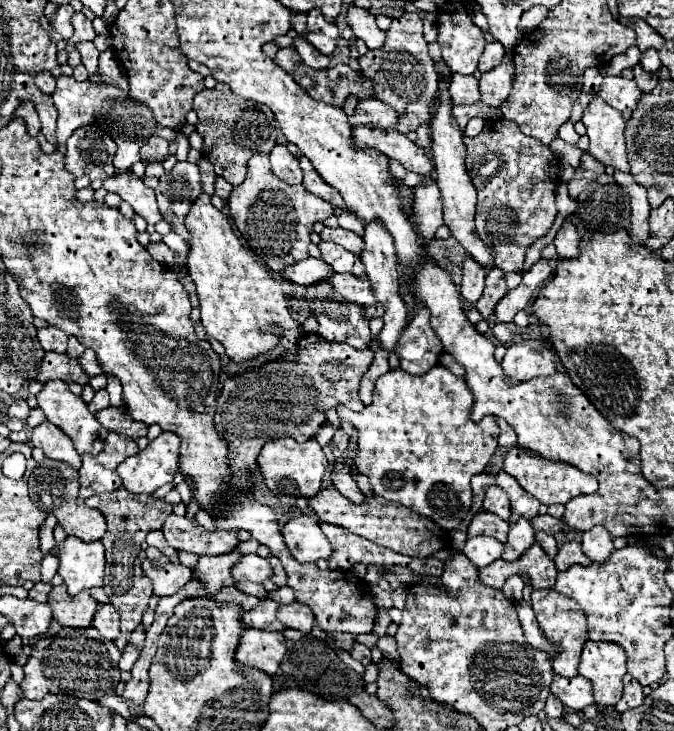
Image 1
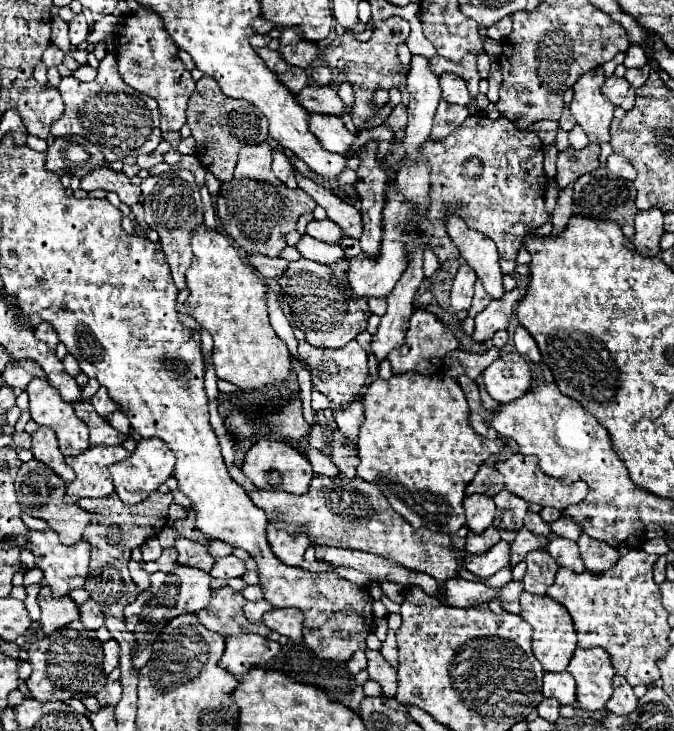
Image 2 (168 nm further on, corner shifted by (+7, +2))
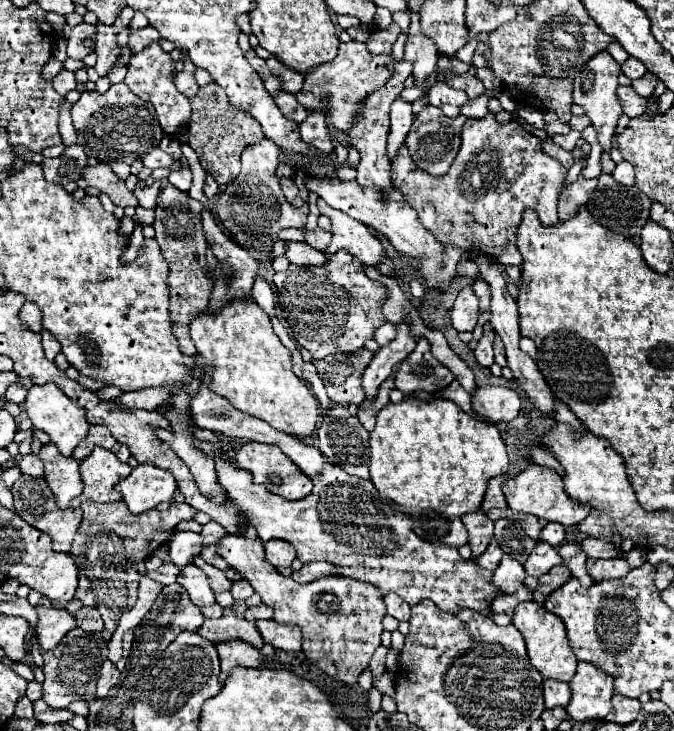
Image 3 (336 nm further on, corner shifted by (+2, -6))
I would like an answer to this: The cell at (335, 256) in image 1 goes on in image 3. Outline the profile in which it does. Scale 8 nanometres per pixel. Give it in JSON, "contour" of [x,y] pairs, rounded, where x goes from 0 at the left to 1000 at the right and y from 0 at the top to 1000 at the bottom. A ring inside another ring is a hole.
{"contour":[[[424,331],[424,347],[421,347],[433,361],[442,364],[478,364],[484,361],[487,350],[460,339],[454,331]]]}

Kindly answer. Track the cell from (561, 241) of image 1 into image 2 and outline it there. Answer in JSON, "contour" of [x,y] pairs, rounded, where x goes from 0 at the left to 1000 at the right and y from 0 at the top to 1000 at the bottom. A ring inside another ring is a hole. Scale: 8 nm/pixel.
{"contour":[[[844,252],[841,257],[835,257],[829,263],[829,271],[826,271],[826,282],[820,287],[820,320],[832,320],[832,315],[841,309],[844,298],[847,298],[847,265],[850,265],[850,254]]]}

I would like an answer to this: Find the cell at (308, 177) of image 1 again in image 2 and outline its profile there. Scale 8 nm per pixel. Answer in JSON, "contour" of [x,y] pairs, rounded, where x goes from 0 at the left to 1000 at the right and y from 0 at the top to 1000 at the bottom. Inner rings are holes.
{"contour":[[[441,235],[441,254],[447,260],[453,260],[476,285],[482,285],[485,298],[506,309],[509,323],[521,323],[521,326],[536,323],[536,315],[539,315],[536,312],[536,290],[524,279],[497,268],[491,260],[464,249],[461,244],[450,241],[447,235]]]}

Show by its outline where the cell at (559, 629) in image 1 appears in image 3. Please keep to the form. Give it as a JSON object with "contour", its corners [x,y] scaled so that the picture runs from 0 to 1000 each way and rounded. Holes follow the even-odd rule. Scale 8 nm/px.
{"contour":[[[772,824],[772,829],[766,829],[766,834],[763,834],[760,854],[774,865],[777,878],[780,878],[780,889],[783,889],[783,900],[786,900],[789,911],[807,927],[822,927],[831,933],[849,930],[849,922],[855,919],[858,903],[855,903],[852,892],[846,889],[840,862],[837,862],[837,851],[831,845],[825,845],[819,837],[807,834],[795,824]]]}

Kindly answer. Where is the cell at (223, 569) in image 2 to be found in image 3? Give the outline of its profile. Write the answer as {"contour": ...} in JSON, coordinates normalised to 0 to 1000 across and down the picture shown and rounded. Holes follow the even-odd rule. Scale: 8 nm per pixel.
{"contour":[[[297,761],[285,763],[285,772],[288,772],[288,774],[294,774],[297,780],[303,780],[303,785],[309,788],[312,802],[315,802],[315,807],[318,807],[318,810],[332,810],[332,807],[341,807],[341,804],[344,804],[344,796],[335,791],[335,785],[332,785],[329,780],[323,780],[320,774],[306,772]]]}

